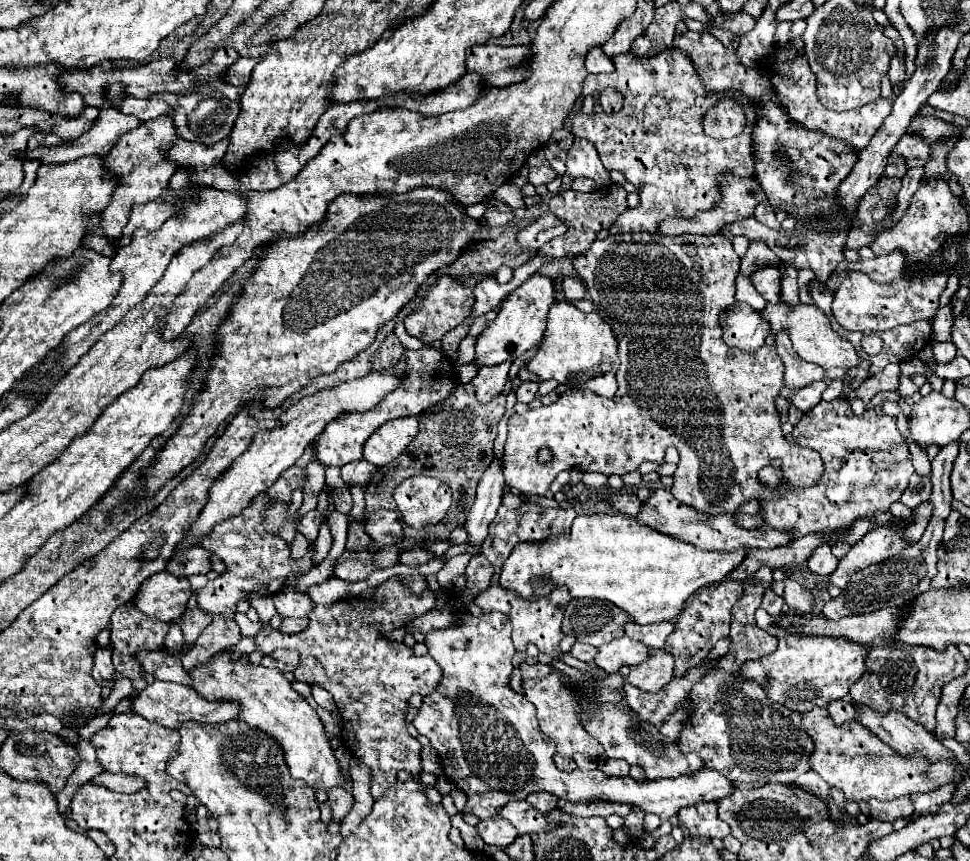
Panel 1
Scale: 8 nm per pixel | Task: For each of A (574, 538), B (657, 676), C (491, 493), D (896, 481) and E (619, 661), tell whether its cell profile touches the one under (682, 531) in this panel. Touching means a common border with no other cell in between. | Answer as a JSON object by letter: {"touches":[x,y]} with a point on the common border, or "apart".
{"A":{"touches":[685,540]},"B":"apart","C":"apart","D":{"touches":[780,529]},"E":"apart"}

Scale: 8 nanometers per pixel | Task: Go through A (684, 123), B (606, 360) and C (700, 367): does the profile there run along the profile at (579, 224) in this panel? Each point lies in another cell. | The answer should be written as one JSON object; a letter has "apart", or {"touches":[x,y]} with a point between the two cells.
{"A":{"touches":[617,217]},"B":"apart","C":{"touches":[586,248]}}

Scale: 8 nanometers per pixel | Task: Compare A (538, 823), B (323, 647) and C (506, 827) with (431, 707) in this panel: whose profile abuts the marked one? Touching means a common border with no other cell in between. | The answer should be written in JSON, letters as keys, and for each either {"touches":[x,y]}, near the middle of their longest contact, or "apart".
{"A":{"touches":[510,802]},"B":{"touches":[441,670]},"C":{"touches":[489,817]}}

